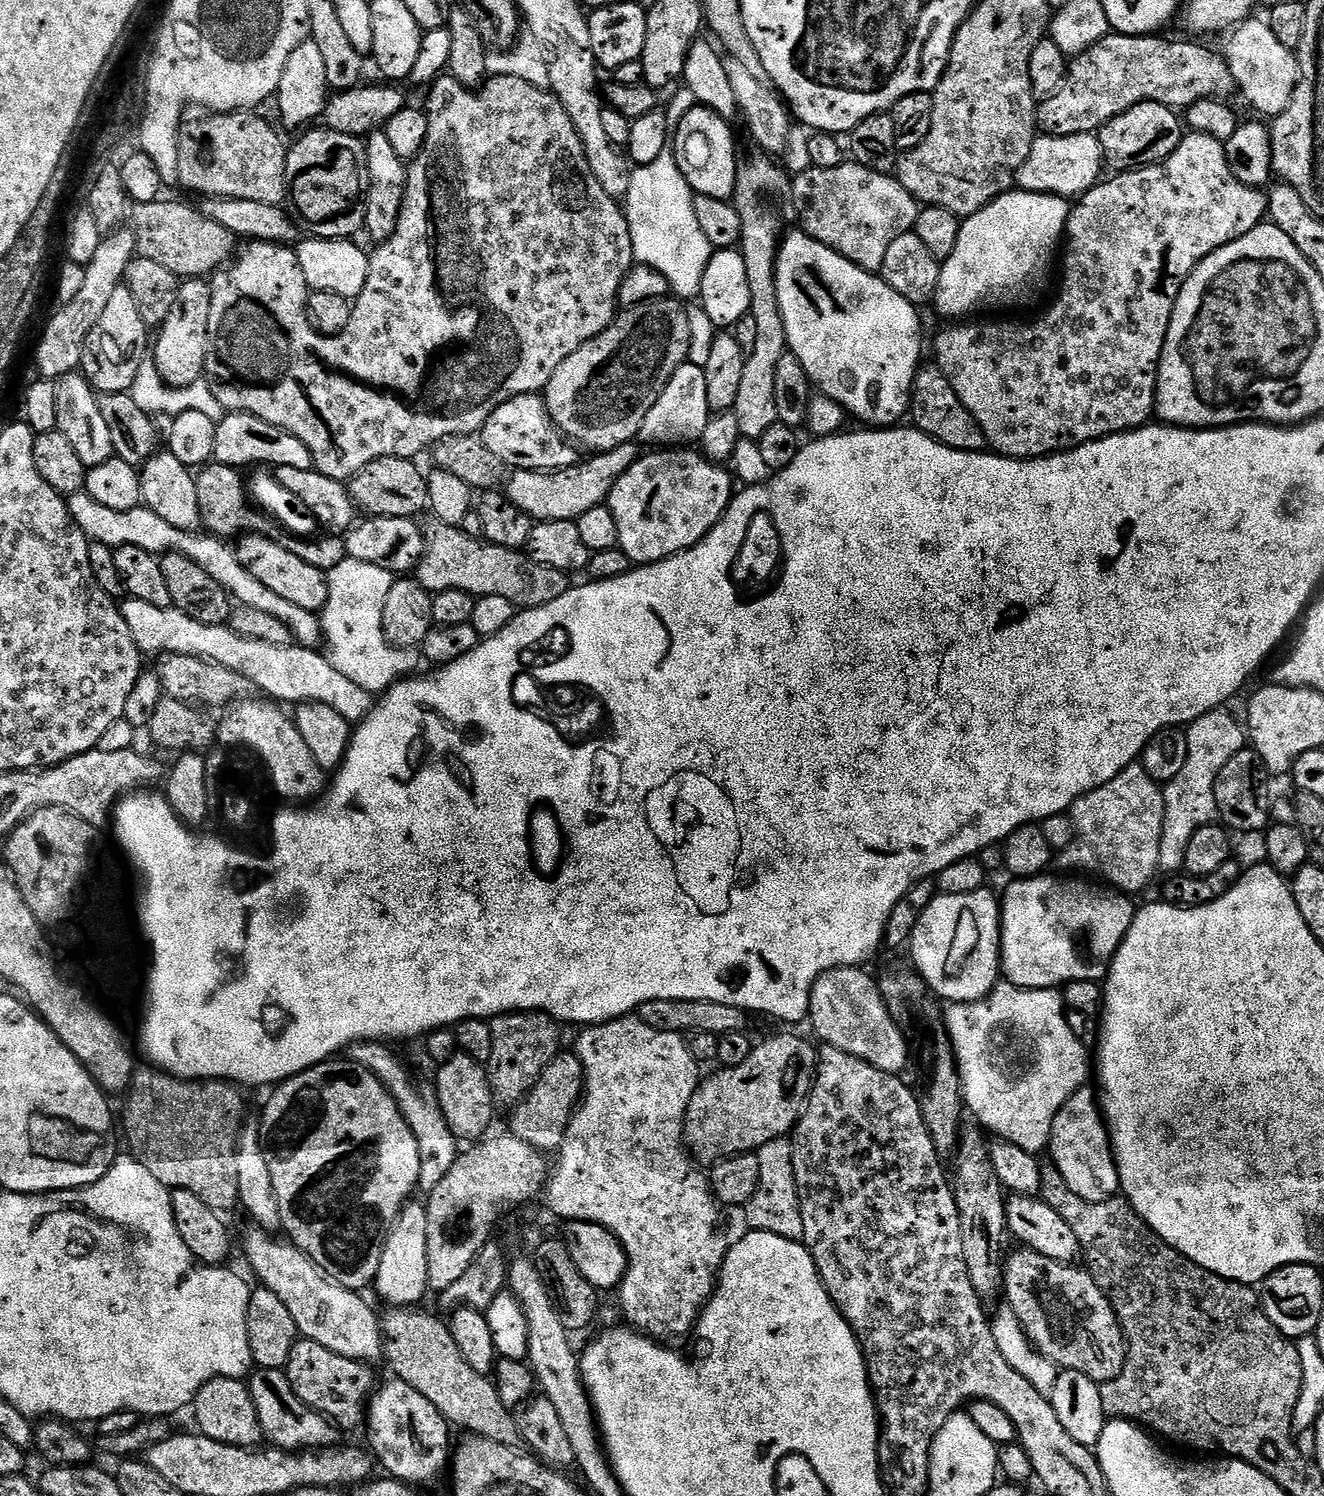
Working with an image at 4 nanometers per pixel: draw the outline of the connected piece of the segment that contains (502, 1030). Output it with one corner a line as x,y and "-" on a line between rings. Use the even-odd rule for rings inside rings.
508,1012
504,1016
491,1017
494,1030
494,1054
486,1062
488,1080
492,1083
492,1093
501,1105
515,1106
522,1103
532,1088
550,1066
555,1056
560,1055
560,1028
545,1012

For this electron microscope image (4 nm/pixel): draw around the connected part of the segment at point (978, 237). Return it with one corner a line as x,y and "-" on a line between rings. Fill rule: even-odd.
1013,190
1005,192
993,204
987,204
982,210
967,217
960,225
958,246
954,246
952,253
943,257
940,266
940,281
934,297
937,310
944,316
952,316
948,318
968,318
973,314
984,314
980,312
987,308
1030,307
1039,298
1040,291
1047,286
1052,267
1055,264
1057,267
1058,253
1068,227
1069,211
1069,201
1063,196
1051,196
1049,192

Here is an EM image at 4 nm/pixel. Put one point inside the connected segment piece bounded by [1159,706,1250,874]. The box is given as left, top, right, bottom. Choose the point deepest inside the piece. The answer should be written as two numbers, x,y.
1192,800

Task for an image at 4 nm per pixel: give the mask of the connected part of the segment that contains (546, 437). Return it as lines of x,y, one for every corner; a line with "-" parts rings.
535,392
510,398
486,418
482,435
486,446
494,450
503,460
511,461
512,456
520,459
520,468
534,468
541,472
553,472
555,468
569,468
578,463
577,445
565,436
548,410
545,397

